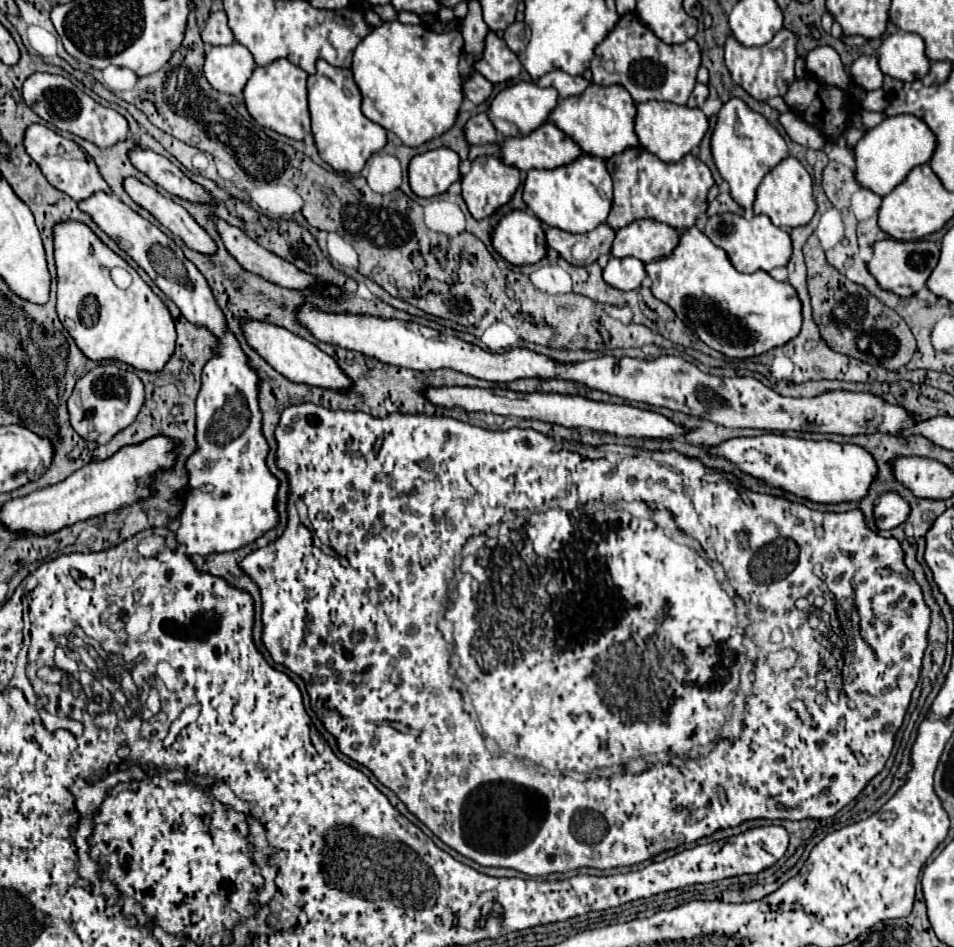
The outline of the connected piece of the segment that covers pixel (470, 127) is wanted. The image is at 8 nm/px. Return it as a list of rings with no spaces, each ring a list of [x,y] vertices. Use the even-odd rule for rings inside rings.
[[[476,114],[466,124],[466,140],[470,144],[496,144],[498,132],[494,130],[494,124],[490,122],[488,114]]]

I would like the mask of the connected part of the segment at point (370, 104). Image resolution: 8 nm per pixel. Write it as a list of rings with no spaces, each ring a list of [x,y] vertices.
[[[398,20],[386,22],[378,28],[374,28],[372,34],[368,34],[354,50],[354,62],[352,62],[352,74],[362,90],[364,102],[362,112],[376,124],[380,124],[384,130],[394,132],[402,144],[406,146],[422,146],[430,142],[432,138],[444,134],[450,130],[456,122],[460,104],[464,102],[462,94],[462,74],[458,70],[462,60],[462,48],[464,38],[460,30],[448,30],[448,32],[434,32],[422,24],[410,26],[402,24]]]

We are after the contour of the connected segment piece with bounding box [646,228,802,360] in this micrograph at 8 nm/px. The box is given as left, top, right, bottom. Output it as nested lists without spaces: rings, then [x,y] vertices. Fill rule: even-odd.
[[[688,228],[684,236],[680,238],[680,246],[666,258],[658,262],[646,264],[646,272],[652,280],[652,294],[668,304],[676,316],[698,334],[698,338],[714,348],[716,352],[722,352],[728,358],[752,358],[760,356],[772,348],[780,348],[790,338],[796,338],[802,328],[802,302],[798,298],[798,292],[788,282],[774,280],[768,272],[752,272],[742,274],[738,272],[728,254],[714,246],[700,230]]]

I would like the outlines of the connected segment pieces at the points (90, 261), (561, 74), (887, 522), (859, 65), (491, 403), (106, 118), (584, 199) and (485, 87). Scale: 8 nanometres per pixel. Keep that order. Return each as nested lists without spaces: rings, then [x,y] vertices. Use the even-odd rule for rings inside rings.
[[[76,220],[54,224],[54,256],[56,256],[57,271],[56,311],[68,334],[76,340],[78,348],[90,360],[110,358],[110,360],[122,360],[138,370],[148,370],[148,372],[162,370],[174,352],[174,342],[176,342],[174,320],[166,304],[152,292],[152,288],[138,276],[138,272],[132,266],[128,266],[116,252],[112,252],[86,224]],[[114,266],[122,266],[132,274],[134,280],[130,288],[120,290],[112,282],[110,270]]]
[[[552,70],[546,76],[542,76],[538,80],[538,86],[552,86],[558,90],[560,98],[568,98],[568,96],[578,96],[586,90],[586,86],[590,86],[590,82],[582,76],[570,76],[564,70]]]
[[[886,492],[880,494],[876,506],[874,506],[874,518],[876,518],[876,528],[878,530],[892,530],[906,522],[910,514],[908,502],[896,494],[896,492]]]
[[[876,54],[860,56],[850,68],[850,76],[864,90],[878,90],[878,88],[882,88],[882,82],[884,82],[884,74],[878,66]]]
[[[430,388],[426,396],[438,404],[438,406],[458,406],[464,408],[470,414],[476,412],[490,412],[490,414],[502,414],[510,418],[530,418],[530,420],[544,420],[552,424],[560,424],[566,428],[586,428],[586,430],[596,430],[604,434],[616,434],[616,436],[634,436],[634,438],[668,438],[668,436],[678,436],[688,432],[688,428],[676,426],[670,422],[666,416],[648,412],[648,410],[638,410],[628,404],[604,404],[604,402],[594,402],[582,396],[564,396],[564,394],[520,394],[512,392],[506,388]]]
[[[32,74],[22,88],[22,96],[26,100],[26,104],[42,118],[42,120],[50,120],[50,124],[54,124],[60,130],[72,132],[74,136],[80,136],[100,148],[104,146],[114,146],[118,140],[126,140],[128,138],[128,120],[118,114],[112,108],[106,108],[102,104],[98,104],[96,100],[92,100],[86,92],[82,92],[76,84],[72,84],[68,78],[64,76],[54,76],[54,74]]]
[[[584,154],[568,166],[560,166],[554,170],[528,170],[524,180],[524,202],[528,208],[548,226],[566,230],[566,232],[590,232],[598,224],[606,222],[606,216],[612,206],[612,178],[606,170],[606,160],[598,156]]]
[[[474,72],[472,76],[464,76],[464,94],[474,104],[486,102],[490,98],[492,90],[494,90],[494,84],[490,80],[486,80],[482,74]]]

